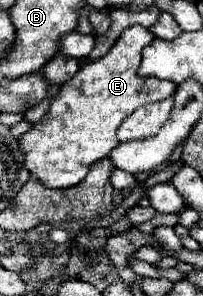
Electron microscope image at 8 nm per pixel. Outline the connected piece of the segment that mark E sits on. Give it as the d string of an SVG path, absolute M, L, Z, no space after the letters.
M132 26L120 34L116 44L110 48L110 52L94 62L84 64L54 96L46 116L32 124L32 128L20 136L20 150L24 154L24 164L30 170L30 174L40 180L48 188L68 188L76 186L84 180L88 174L88 168L92 162L100 158L108 158L108 152L118 144L116 130L122 124L124 118L128 118L136 108L150 104L150 102L160 102L170 98L176 92L176 84L170 80L160 80L160 78L138 78L138 66L140 66L140 54L146 44L152 42L152 32L140 26Z

